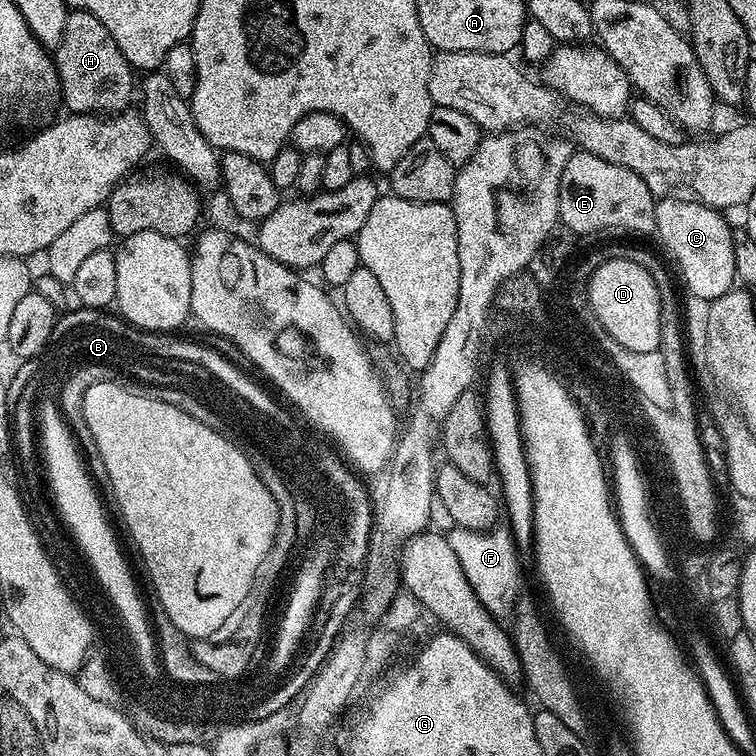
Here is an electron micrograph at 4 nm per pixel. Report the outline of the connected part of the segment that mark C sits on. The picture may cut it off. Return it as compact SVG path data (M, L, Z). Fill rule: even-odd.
M660 198L656 201L656 230L655 235L660 236L660 240L664 243L664 248L669 252L670 255L676 259L676 264L680 267L680 276L679 279L682 281L684 279L684 284L688 287L688 292L692 296L697 296L698 299L704 300L703 302L711 302L722 298L722 294L731 292L734 285L737 283L737 275L735 270L735 258L734 258L734 240L733 240L733 229L728 228L728 224L724 221L725 213L723 211L711 208L708 204L700 204L696 200L674 200L671 198Z

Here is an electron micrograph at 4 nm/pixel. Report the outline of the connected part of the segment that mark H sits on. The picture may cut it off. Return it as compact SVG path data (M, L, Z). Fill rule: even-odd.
M79 10L69 11L62 42L54 50L56 76L60 80L59 95L62 104L72 114L119 114L129 107L132 100L132 75L134 69L118 50L118 42L94 18L94 14Z

